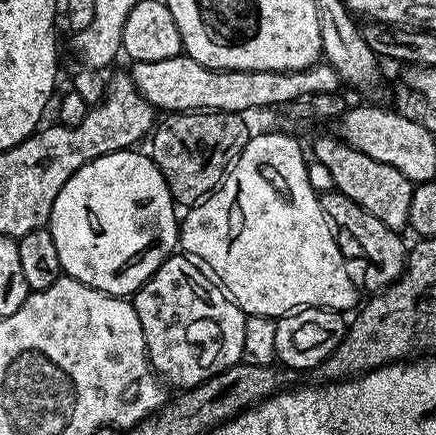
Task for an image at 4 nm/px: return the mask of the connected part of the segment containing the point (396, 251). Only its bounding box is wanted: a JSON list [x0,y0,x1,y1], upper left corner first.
[321,190,407,290]

